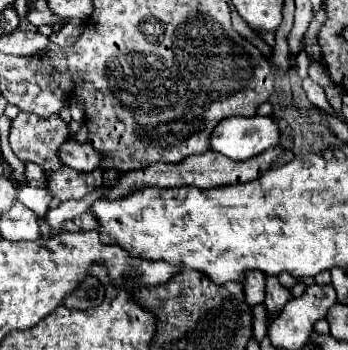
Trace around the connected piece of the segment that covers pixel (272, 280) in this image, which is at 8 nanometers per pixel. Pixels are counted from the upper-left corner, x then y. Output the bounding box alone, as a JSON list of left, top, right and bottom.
[265,276,291,314]

